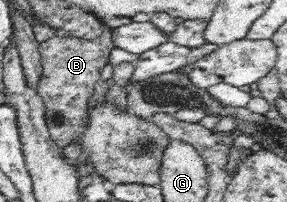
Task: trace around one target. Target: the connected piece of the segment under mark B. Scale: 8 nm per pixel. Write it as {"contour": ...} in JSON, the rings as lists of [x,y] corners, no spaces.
{"contour":[[[105,23],[103,33],[93,41],[57,34],[40,42],[43,75],[36,91],[42,97],[46,109],[50,137],[59,147],[81,141],[81,157],[97,170],[103,180],[114,185],[159,184],[162,157],[170,141],[167,134],[151,119],[128,114],[113,104],[102,103],[93,109],[87,104],[99,81],[100,70],[107,64],[111,50],[115,48],[110,31],[113,26],[114,23]]]}

